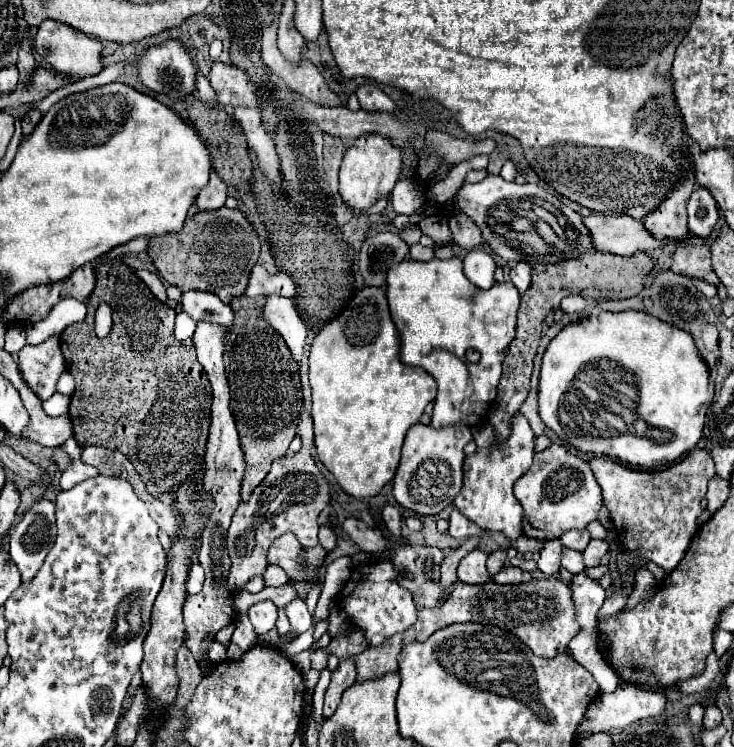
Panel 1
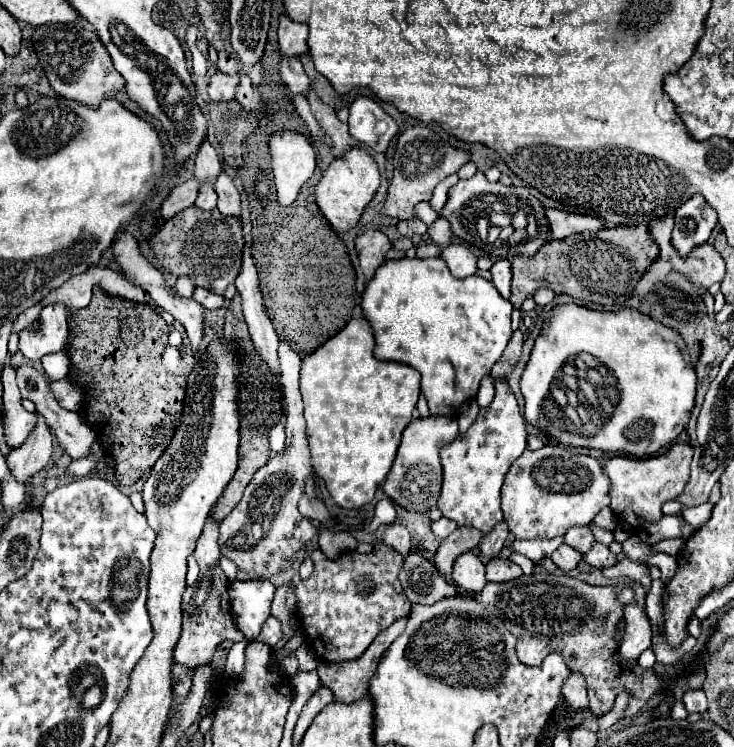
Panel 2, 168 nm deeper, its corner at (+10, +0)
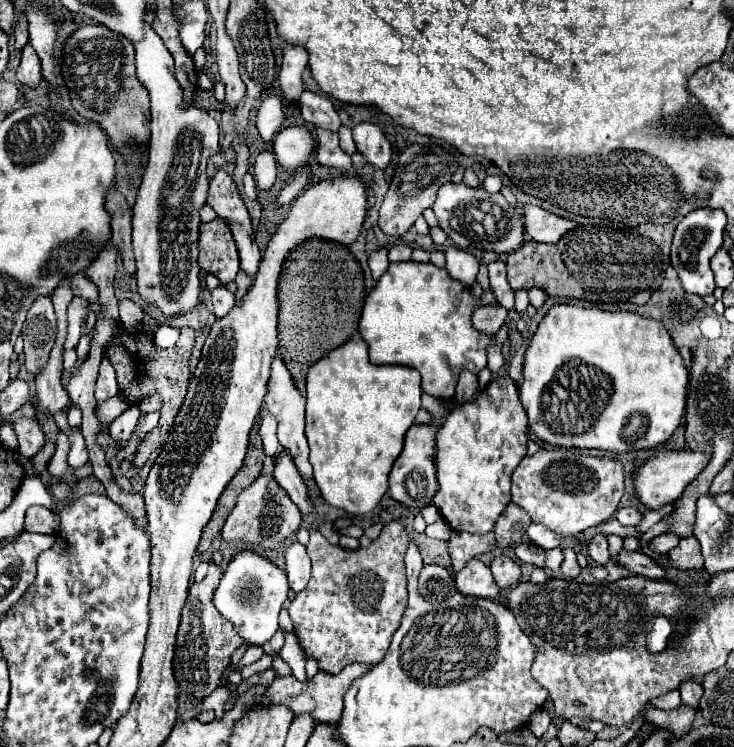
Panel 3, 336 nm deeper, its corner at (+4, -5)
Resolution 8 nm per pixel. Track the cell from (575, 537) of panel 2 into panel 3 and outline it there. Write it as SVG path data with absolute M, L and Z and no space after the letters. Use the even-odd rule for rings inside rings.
M598 534L598 536L594 536L594 538L588 542L588 556L590 556L590 560L592 560L594 564L598 564L598 566L604 566L604 564L610 560L606 536Z

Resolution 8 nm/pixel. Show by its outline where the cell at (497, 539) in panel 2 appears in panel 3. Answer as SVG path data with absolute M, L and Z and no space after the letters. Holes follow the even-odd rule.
M510 502L494 526L498 548L520 544L520 538L528 526L530 526L530 514L526 514L526 510Z

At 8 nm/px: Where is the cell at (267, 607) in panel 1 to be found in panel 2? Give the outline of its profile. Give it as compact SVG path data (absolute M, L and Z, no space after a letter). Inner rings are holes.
M234 581L228 587L236 627L248 641L256 639L262 623L270 615L274 599L274 585L270 581Z

